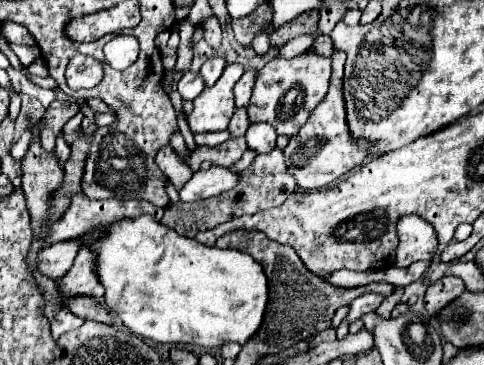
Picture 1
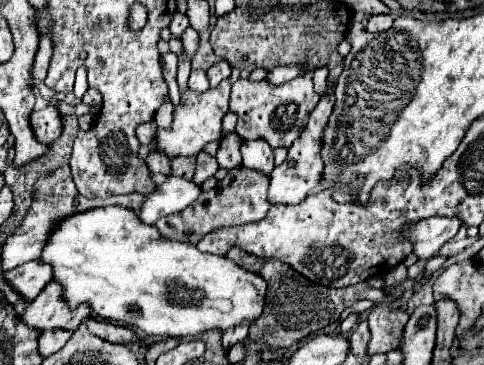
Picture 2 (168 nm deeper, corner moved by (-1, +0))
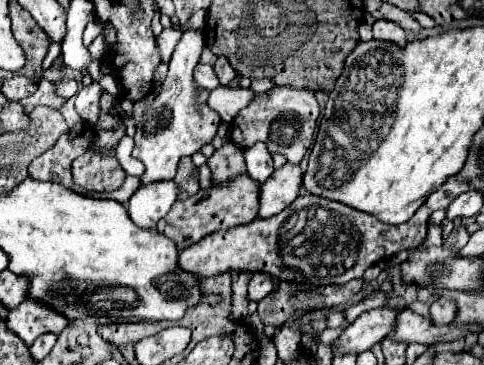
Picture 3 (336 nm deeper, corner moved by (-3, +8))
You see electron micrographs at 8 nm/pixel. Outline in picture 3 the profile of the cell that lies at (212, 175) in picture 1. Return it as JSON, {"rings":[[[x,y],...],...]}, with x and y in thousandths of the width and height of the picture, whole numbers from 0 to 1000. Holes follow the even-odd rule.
{"rings":[[[333,493],[291,510],[267,548],[262,581],[271,603],[291,625],[320,625],[320,614],[353,575],[370,548],[370,504],[357,493]]]}

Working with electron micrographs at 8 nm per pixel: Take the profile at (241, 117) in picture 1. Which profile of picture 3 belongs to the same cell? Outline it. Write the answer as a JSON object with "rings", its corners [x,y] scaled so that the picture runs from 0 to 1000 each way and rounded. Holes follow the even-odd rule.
{"rings":[[[465,389],[452,411],[444,411],[444,422],[428,438],[436,471],[440,471],[440,499],[457,504],[498,471],[506,471],[506,438],[502,438],[502,416],[494,416],[494,405],[486,405],[486,395]]]}

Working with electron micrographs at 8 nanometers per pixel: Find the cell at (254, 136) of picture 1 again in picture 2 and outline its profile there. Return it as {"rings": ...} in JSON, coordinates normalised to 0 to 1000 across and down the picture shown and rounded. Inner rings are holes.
{"rings":[[[514,384],[498,395],[498,427],[502,455],[523,460],[539,477],[560,477],[564,466],[564,405],[548,395],[548,384]]]}

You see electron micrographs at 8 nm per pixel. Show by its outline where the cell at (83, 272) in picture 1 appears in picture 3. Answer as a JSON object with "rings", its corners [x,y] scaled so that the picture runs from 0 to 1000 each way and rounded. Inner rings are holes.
{"rings":[[[52,822],[14,866],[19,904],[27,904],[60,948],[93,910],[122,915],[130,899],[138,899],[138,888],[138,866],[114,855],[110,844],[89,844],[89,833],[76,822]]]}

